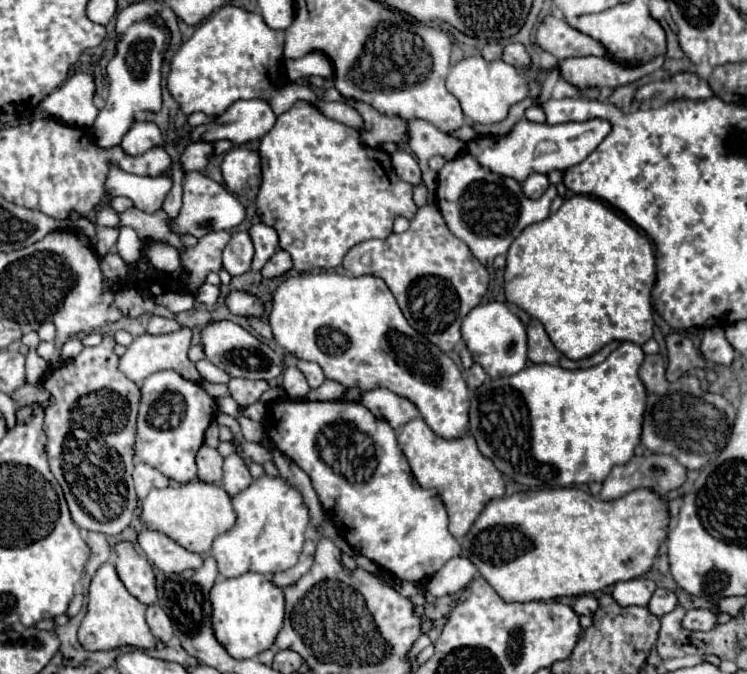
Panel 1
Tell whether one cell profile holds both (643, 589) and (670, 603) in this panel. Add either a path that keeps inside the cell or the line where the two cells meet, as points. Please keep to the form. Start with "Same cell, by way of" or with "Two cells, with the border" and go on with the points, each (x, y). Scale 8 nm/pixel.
Two cells, with the border (646, 607), (649, 604), (649, 601), (651, 600), (653, 593), (658, 589), (658, 587)

